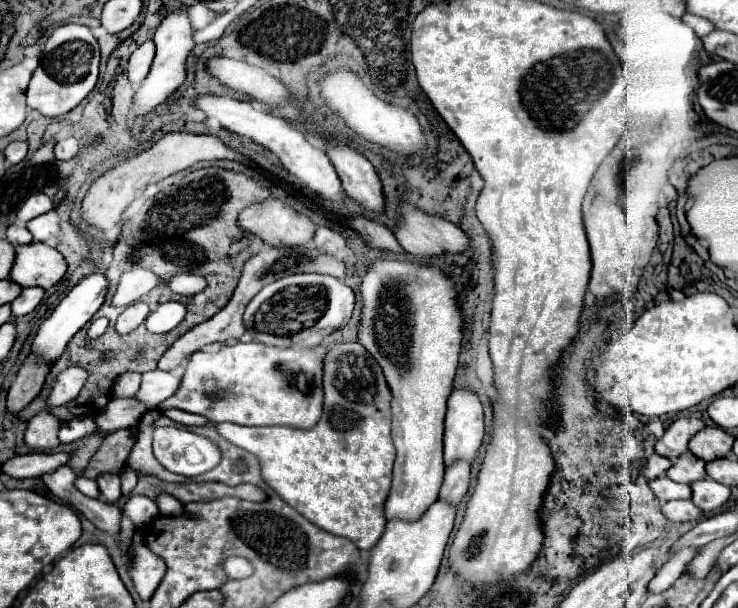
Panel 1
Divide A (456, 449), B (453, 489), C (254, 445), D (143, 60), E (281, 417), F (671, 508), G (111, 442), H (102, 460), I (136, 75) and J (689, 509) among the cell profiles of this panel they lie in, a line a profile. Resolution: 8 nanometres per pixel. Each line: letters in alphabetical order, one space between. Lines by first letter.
A
B
C
D I
E
F J
G H

